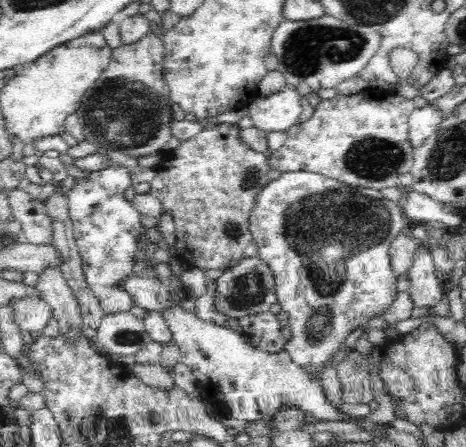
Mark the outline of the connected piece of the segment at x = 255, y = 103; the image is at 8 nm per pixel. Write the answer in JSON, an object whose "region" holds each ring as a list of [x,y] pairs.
{"region":[[[289,84],[268,98],[256,97],[248,106],[253,128],[264,131],[266,135],[288,131],[298,124],[302,114],[300,97],[296,87]]]}

